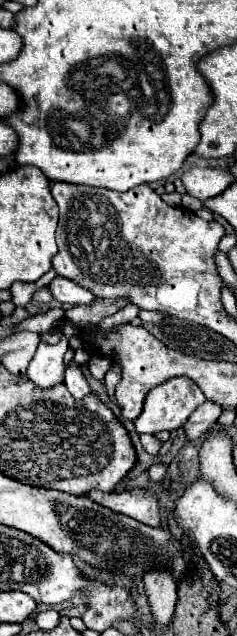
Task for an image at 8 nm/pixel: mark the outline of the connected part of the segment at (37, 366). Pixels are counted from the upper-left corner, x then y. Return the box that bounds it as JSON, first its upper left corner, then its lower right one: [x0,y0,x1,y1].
[28,340,68,388]

